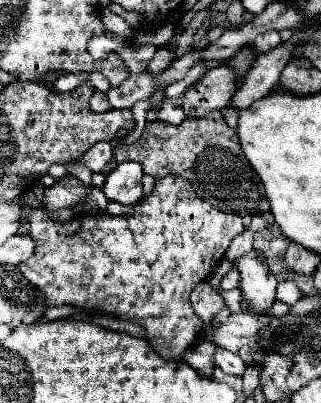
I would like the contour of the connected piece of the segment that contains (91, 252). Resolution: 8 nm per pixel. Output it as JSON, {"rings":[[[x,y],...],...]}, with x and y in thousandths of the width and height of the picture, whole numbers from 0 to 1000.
{"rings":[[[511,437],[511,442],[492,442],[486,447],[486,462],[467,481],[455,481],[436,506],[424,511],[424,521],[411,531],[380,531],[380,536],[343,536],[343,531],[262,531],[262,536],[237,536],[199,556],[174,556],[150,541],[143,521],[100,521],[93,536],[87,536],[87,561],[93,561],[93,591],[106,591],[112,600],[112,630],[81,645],[62,665],[62,675],[93,695],[106,700],[106,710],[118,710],[118,720],[131,720],[131,730],[143,730],[143,754],[150,759],[193,759],[193,754],[218,754],[218,759],[237,759],[237,764],[299,764],[299,769],[318,769],[330,779],[349,779],[361,789],[380,789],[380,794],[405,794],[405,799],[424,799],[436,804],[449,819],[455,819],[455,844],[467,849],[467,859],[511,888],[511,893],[561,893],[573,883],[573,868],[586,859],[598,859],[611,849],[611,834],[623,824],[623,789],[604,777],[589,737],[598,720],[611,712],[617,700],[642,695],[660,670],[692,650],[717,600],[729,596],[729,586],[741,586],[760,561],[754,561],[754,541],[741,531],[704,531],[704,526],[685,526],[673,521],[667,511],[654,511],[648,501],[636,501],[629,491],[617,491],[617,481],[598,471],[592,452],[579,442],[561,442],[561,437]]]}

